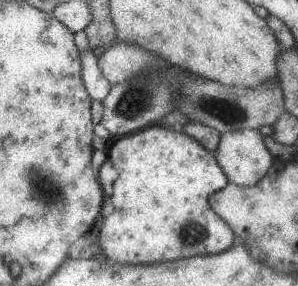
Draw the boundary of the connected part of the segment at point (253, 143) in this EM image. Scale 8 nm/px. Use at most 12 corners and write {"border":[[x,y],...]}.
{"border":[[222,134],[215,155],[230,182],[259,183],[274,164],[263,135]]}

